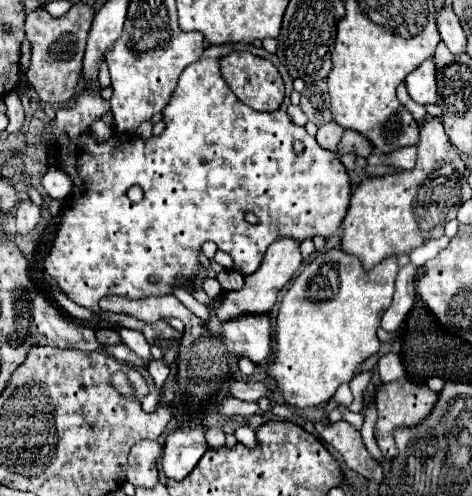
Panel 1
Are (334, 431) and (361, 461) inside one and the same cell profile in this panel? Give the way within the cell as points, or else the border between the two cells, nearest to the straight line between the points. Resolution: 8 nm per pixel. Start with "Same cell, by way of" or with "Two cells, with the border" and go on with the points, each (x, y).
Same cell, by way of (342, 429)

